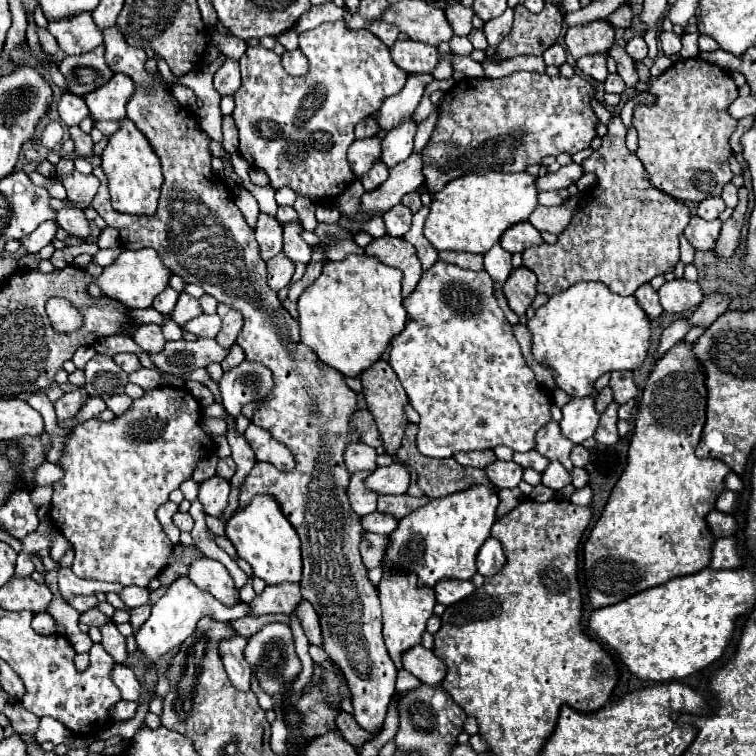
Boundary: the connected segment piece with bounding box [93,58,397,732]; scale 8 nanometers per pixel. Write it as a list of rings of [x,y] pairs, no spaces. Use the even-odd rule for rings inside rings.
[[[147,58],[145,70],[153,78],[153,84],[151,88],[135,84],[135,92],[127,102],[127,118],[145,134],[161,160],[165,182],[159,208],[153,216],[117,212],[111,206],[107,178],[99,166],[93,168],[93,176],[101,180],[93,208],[107,226],[119,230],[123,248],[153,248],[171,274],[181,276],[183,282],[199,284],[217,302],[243,314],[245,324],[237,336],[237,344],[249,360],[269,366],[275,382],[273,396],[259,400],[261,406],[251,422],[271,432],[277,442],[291,450],[295,468],[285,472],[273,464],[255,464],[249,478],[245,478],[245,486],[241,486],[239,508],[249,504],[255,494],[273,494],[287,520],[295,526],[303,554],[301,596],[313,604],[321,618],[323,650],[345,674],[353,694],[355,720],[365,730],[379,732],[395,692],[397,668],[385,650],[377,588],[369,582],[359,556],[363,534],[359,516],[351,510],[345,496],[349,472],[343,462],[343,448],[349,442],[359,442],[359,436],[349,428],[349,416],[357,410],[355,392],[335,368],[321,362],[301,342],[299,322],[281,306],[277,292],[269,290],[255,230],[235,206],[233,194],[223,178],[211,170],[211,138],[201,130],[193,112],[187,112],[165,90],[155,58]]]

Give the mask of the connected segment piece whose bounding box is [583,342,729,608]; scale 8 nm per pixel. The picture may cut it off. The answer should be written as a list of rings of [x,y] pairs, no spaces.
[[[679,342],[677,346],[673,346],[673,350],[669,350],[669,354],[665,354],[663,358],[659,358],[655,362],[653,372],[647,378],[647,384],[645,384],[643,394],[641,394],[639,410],[637,410],[637,416],[635,416],[635,430],[633,430],[631,444],[629,444],[627,466],[625,466],[623,474],[619,476],[617,484],[613,486],[613,490],[609,494],[609,500],[607,500],[597,524],[593,526],[589,538],[583,546],[583,588],[587,590],[587,598],[589,598],[589,604],[593,608],[603,608],[603,606],[617,604],[617,602],[621,602],[621,600],[625,600],[625,598],[641,592],[641,590],[653,588],[657,584],[665,584],[671,578],[687,576],[687,574],[699,572],[699,570],[709,566],[709,546],[713,544],[713,536],[705,528],[705,514],[709,510],[713,510],[713,500],[717,500],[717,494],[723,490],[723,478],[729,472],[729,466],[723,464],[721,460],[715,460],[715,458],[697,458],[695,456],[695,448],[697,448],[697,442],[699,442],[699,432],[703,430],[703,424],[705,424],[705,404],[707,404],[707,390],[705,390],[703,370],[695,362],[695,358],[691,356],[691,344]]]

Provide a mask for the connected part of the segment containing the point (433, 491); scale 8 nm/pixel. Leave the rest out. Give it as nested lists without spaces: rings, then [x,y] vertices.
[[[407,424],[405,428],[405,436],[401,442],[401,448],[397,452],[397,460],[409,468],[413,468],[417,472],[417,486],[425,492],[425,496],[429,498],[441,498],[447,496],[451,492],[459,492],[465,490],[473,484],[491,484],[487,474],[481,468],[469,468],[469,466],[461,466],[457,464],[453,458],[445,458],[445,460],[437,460],[437,458],[427,458],[421,452],[417,452],[415,448],[415,434],[417,434],[417,424]]]

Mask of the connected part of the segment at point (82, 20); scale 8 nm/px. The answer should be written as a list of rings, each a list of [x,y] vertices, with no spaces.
[[[81,12],[69,18],[49,20],[49,32],[55,36],[61,50],[69,56],[85,54],[103,44],[103,34],[93,22],[91,12]]]

